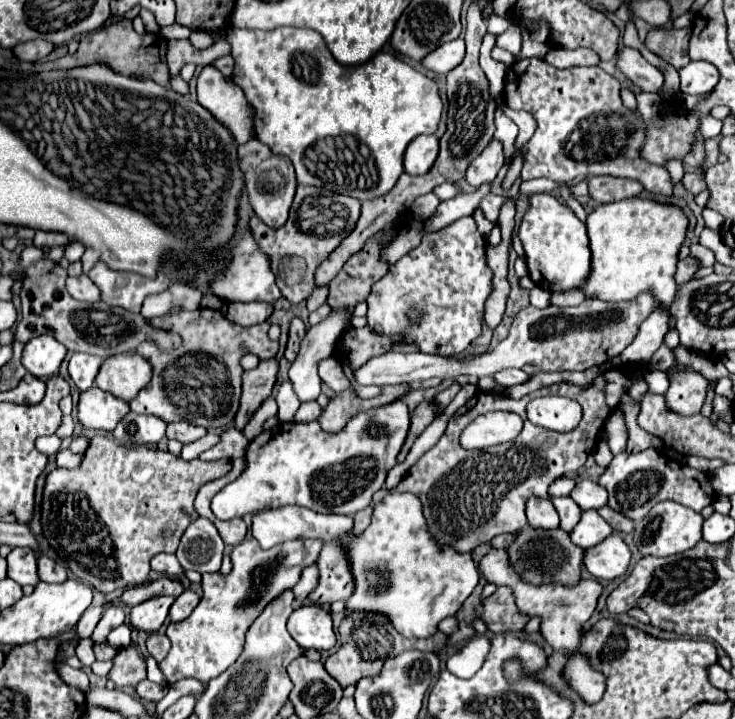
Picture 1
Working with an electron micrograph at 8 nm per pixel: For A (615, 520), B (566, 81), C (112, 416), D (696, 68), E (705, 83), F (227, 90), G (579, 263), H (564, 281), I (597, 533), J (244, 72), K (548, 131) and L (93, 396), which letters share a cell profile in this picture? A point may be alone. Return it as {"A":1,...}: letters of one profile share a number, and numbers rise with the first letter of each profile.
{"A":1,"B":2,"C":3,"D":4,"E":4,"F":5,"G":6,"H":6,"I":7,"J":8,"K":2,"L":3}

